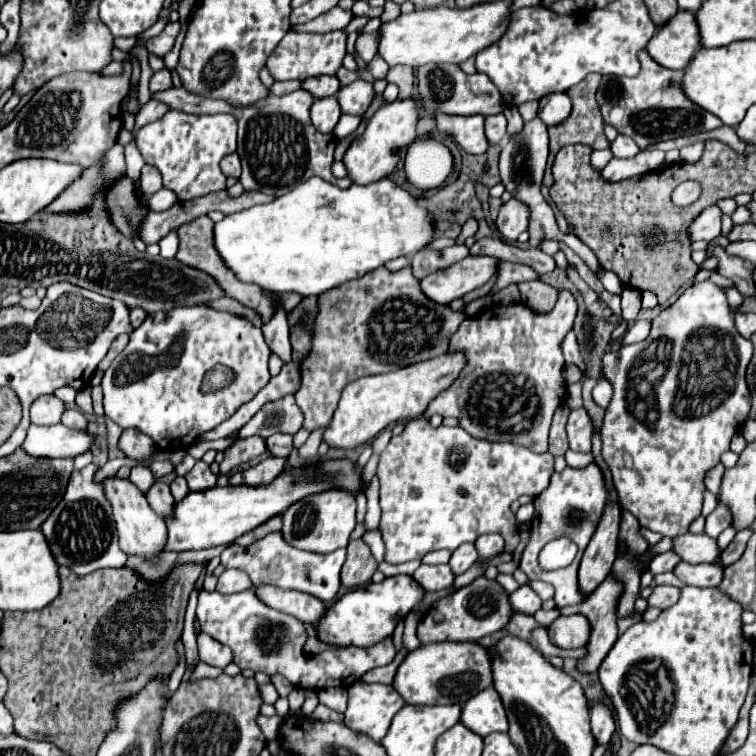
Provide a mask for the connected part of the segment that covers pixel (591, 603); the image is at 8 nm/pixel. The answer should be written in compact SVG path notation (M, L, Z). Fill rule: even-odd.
M608 575L600 585L598 589L594 589L594 593L590 593L590 597L586 601L582 601L580 605L574 605L574 607L566 607L562 609L560 613L566 615L566 613L582 613L584 617L590 619L590 625L592 625L592 635L590 635L590 641L588 641L588 657L578 661L578 669L584 671L584 673L594 673L598 671L602 659L608 655L610 647L616 643L618 639L618 627L616 627L616 607L618 607L618 601L622 597L622 591L624 591L624 583L612 575Z

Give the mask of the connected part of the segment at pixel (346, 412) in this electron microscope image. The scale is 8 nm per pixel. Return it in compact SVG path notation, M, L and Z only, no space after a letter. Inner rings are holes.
M462 353L436 357L418 365L408 365L398 371L382 373L382 375L368 375L362 379L352 381L346 385L340 397L340 405L330 421L330 425L324 429L322 439L334 447L334 449L354 449L358 445L364 445L372 441L382 429L386 429L390 423L398 423L402 419L416 419L424 413L426 405L446 387L450 387L450 381L458 377L462 365L466 359Z

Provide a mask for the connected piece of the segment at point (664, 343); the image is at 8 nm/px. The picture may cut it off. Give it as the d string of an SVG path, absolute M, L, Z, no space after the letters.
M702 281L702 283L690 285L676 299L676 303L672 303L666 309L662 309L652 319L650 335L644 341L640 341L636 345L620 347L616 351L608 351L604 355L604 359L602 359L602 373L614 385L614 395L612 395L610 405L606 407L606 415L604 415L604 425L602 425L602 455L604 455L604 461L608 463L608 467L612 471L612 479L614 479L614 487L618 491L620 507L628 509L640 521L642 527L648 527L650 531L656 531L660 535L666 535L666 537L676 537L676 535L686 533L688 525L700 515L702 493L704 493L704 473L720 461L720 455L724 451L728 451L728 447L730 447L732 435L748 419L750 393L748 393L748 385L746 385L746 365L750 363L750 357L752 357L752 343L748 339L744 339L736 331L736 327L734 327L734 315L730 313L730 307L728 307L724 291L720 287L716 287L714 283L710 283L710 281Z

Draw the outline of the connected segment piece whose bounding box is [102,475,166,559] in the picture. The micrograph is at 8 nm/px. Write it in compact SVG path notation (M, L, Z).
M116 475L106 477L102 483L106 499L112 505L120 549L126 551L128 555L138 555L144 559L152 559L154 555L158 555L162 551L162 545L166 543L166 523L150 509L144 493L130 479L120 479Z

